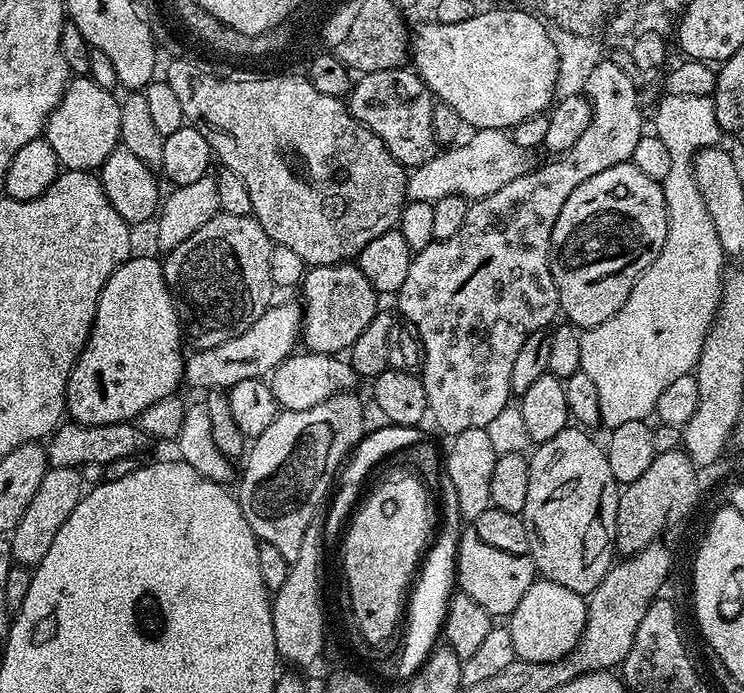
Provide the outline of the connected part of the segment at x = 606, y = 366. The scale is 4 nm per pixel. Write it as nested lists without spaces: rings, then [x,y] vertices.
[[[694,94],[665,95],[663,99],[656,108],[654,134],[670,152],[670,170],[662,181],[668,211],[666,242],[662,242],[658,258],[654,258],[654,262],[650,262],[650,266],[646,266],[644,273],[636,279],[624,305],[610,318],[606,318],[606,322],[587,329],[580,338],[580,371],[590,374],[598,389],[600,424],[608,430],[622,426],[622,422],[647,421],[656,411],[662,390],[695,369],[706,334],[712,329],[716,313],[720,310],[720,295],[724,289],[726,257],[692,173],[692,161],[696,159],[696,153],[702,148],[715,145],[719,141],[716,139],[722,136],[718,118],[714,114],[714,102],[711,96]]]

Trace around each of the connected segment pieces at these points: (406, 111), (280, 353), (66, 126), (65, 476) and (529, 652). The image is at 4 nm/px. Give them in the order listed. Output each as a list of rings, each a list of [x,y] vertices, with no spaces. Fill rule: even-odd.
[[[411,67],[365,72],[357,80],[360,81],[351,85],[346,97],[348,112],[382,138],[386,150],[397,162],[411,170],[436,155],[438,143],[431,124],[434,97]]]
[[[273,303],[250,326],[250,330],[242,330],[238,338],[230,338],[230,342],[222,342],[213,348],[189,351],[184,361],[183,383],[203,390],[227,390],[238,382],[246,382],[246,378],[258,380],[267,377],[287,356],[297,351],[301,319],[299,303]]]
[[[73,75],[69,79],[46,125],[46,138],[65,169],[73,172],[98,170],[120,144],[121,101],[112,95],[109,89],[95,84],[89,75]]]
[[[49,467],[34,498],[30,498],[30,506],[26,506],[26,514],[22,514],[22,522],[18,522],[18,526],[10,533],[12,558],[17,565],[35,566],[42,562],[42,558],[46,558],[62,522],[74,514],[74,506],[78,506],[84,487],[85,482],[77,469]]]
[[[537,578],[530,590],[522,594],[522,602],[518,602],[518,606],[506,620],[510,639],[514,642],[516,659],[539,664],[563,660],[579,642],[587,613],[585,597],[574,590],[566,590],[566,586],[558,586],[558,582]]]

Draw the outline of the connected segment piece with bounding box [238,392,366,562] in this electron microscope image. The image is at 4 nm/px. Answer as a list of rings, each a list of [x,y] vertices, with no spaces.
[[[339,392],[310,410],[277,411],[274,422],[251,441],[244,473],[238,476],[240,509],[257,541],[268,543],[285,562],[296,560],[306,526],[317,519],[332,475],[365,435],[364,404],[352,392]]]

